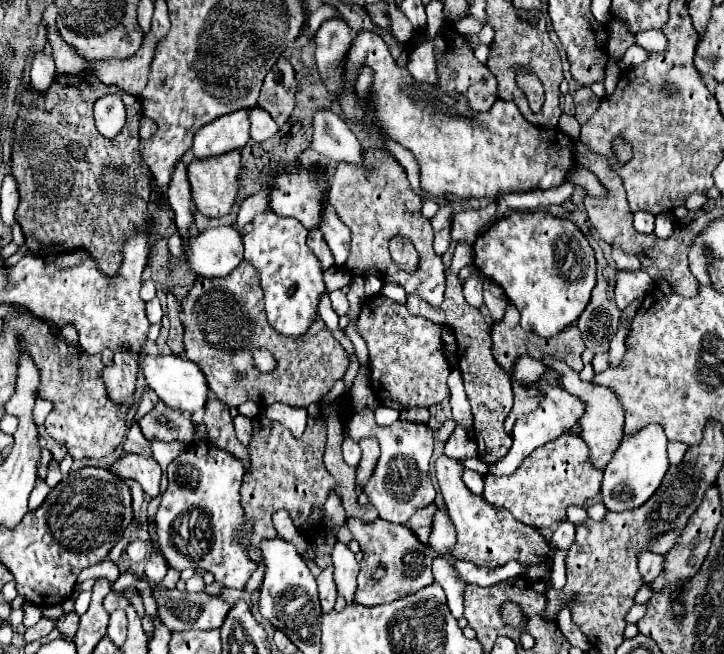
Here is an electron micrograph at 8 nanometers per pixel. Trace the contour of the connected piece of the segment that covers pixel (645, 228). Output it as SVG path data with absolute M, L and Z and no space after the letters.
M636 212L636 214L634 214L634 228L636 228L640 234L652 234L652 232L654 232L654 220L656 220L654 214Z

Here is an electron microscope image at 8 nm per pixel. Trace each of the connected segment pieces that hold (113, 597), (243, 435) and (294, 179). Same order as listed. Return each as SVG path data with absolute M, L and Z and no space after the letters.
M110 592L110 594L104 598L104 608L106 608L106 612L114 612L114 610L118 610L118 608L126 610L128 606L132 606L132 602L130 602L124 594Z
M238 414L236 418L233 419L234 430L236 430L236 438L246 446L248 440L252 438L252 420Z
M294 164L280 170L270 180L270 210L278 216L290 216L300 220L308 230L318 228L324 192L314 180L316 176L322 174L312 174L306 168Z

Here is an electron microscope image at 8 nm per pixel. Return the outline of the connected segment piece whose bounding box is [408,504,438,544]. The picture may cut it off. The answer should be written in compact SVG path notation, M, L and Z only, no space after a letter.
M430 504L426 508L422 508L420 512L416 512L416 516L412 516L412 520L408 520L408 526L416 532L416 536L420 536L420 540L424 540L424 544L428 542L428 536L432 532L432 520L436 514L438 506Z

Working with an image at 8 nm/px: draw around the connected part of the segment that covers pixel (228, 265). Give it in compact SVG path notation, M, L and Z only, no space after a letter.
M216 226L188 242L190 268L208 278L228 276L244 260L242 234L232 226Z

